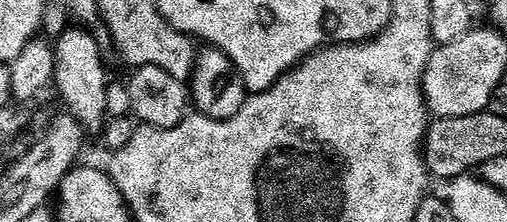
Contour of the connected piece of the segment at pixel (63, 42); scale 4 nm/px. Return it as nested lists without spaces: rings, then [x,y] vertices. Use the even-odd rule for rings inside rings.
[[[71,27],[54,42],[55,79],[54,88],[59,88],[63,101],[67,104],[66,112],[70,116],[81,118],[81,124],[88,134],[102,134],[107,113],[107,85],[103,81],[66,81],[63,77],[103,77],[107,69],[103,66],[103,53],[95,42],[95,37],[83,27]]]

